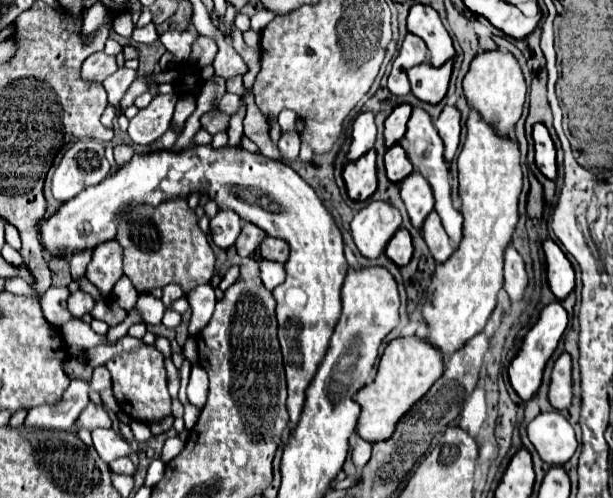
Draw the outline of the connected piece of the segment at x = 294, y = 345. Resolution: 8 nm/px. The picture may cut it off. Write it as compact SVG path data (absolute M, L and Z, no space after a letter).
M191 145L183 151L163 149L135 155L99 185L65 201L39 225L41 251L49 257L69 259L75 253L113 239L129 207L157 207L171 199L189 199L193 193L199 193L201 197L205 193L207 199L213 199L219 205L219 209L231 209L241 219L261 227L267 235L285 239L291 245L285 263L287 279L273 291L273 295L277 301L279 343L287 373L289 423L295 427L303 411L305 389L313 381L339 321L341 289L349 265L343 255L341 231L331 213L289 165L273 161L261 153L249 153L239 145L227 145L221 149L213 149L211 145Z

